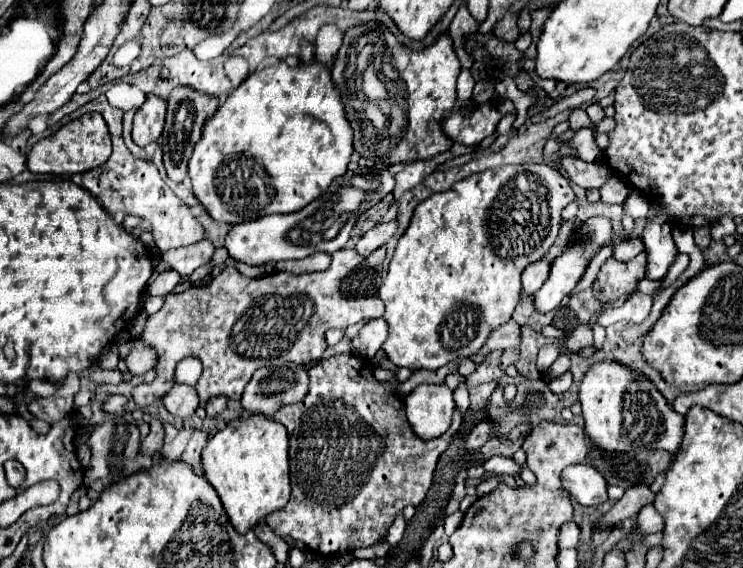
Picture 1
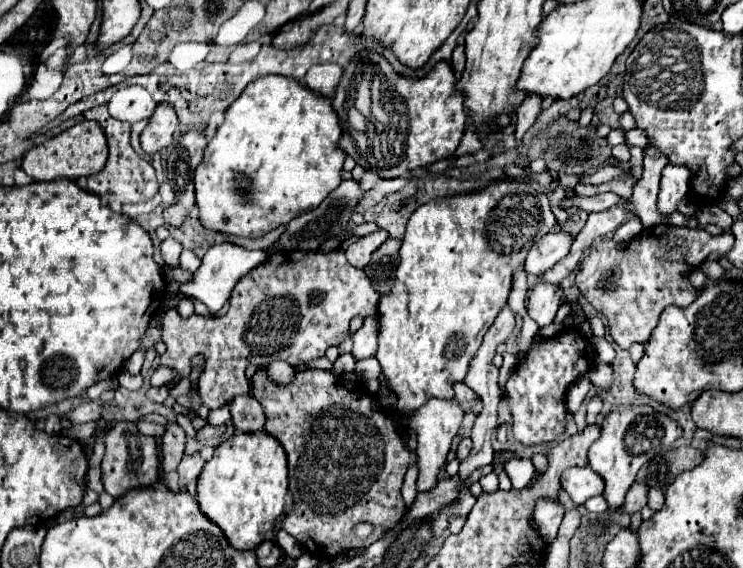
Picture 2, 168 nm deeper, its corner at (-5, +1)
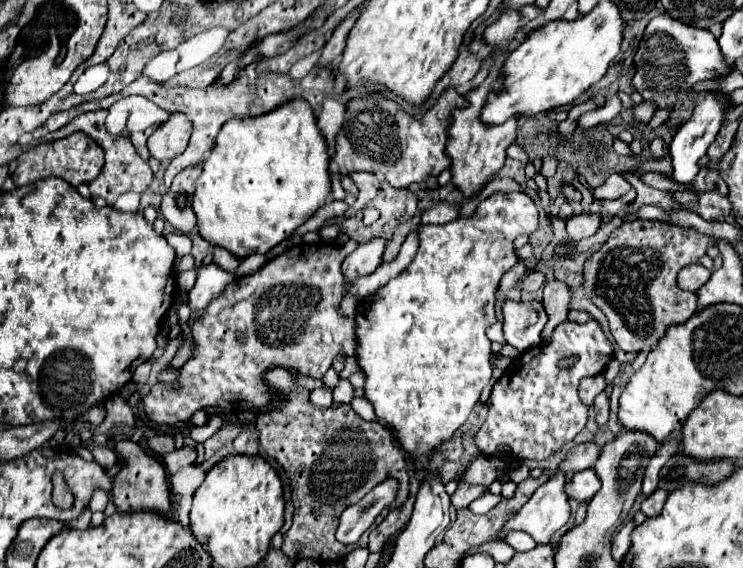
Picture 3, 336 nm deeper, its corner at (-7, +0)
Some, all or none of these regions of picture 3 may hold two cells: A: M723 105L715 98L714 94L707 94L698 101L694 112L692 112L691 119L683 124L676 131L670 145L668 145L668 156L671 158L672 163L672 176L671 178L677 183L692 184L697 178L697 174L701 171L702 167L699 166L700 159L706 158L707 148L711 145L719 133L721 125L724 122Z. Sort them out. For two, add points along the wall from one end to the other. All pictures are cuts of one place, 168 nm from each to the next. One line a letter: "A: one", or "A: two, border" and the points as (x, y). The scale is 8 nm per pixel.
A: one

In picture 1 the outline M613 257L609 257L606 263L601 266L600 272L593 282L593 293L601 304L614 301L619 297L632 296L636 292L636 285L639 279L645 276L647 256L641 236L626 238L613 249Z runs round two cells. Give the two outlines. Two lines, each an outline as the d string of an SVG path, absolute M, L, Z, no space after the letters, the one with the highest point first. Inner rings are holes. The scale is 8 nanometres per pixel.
M633 236L633 238L626 238L622 240L619 244L615 245L613 249L613 257L620 262L628 262L645 252L645 247L642 242L641 236Z
M646 252L628 262L617 261L614 257L605 262L593 282L593 293L599 302L604 304L623 295L632 296L636 292L637 281L645 276Z

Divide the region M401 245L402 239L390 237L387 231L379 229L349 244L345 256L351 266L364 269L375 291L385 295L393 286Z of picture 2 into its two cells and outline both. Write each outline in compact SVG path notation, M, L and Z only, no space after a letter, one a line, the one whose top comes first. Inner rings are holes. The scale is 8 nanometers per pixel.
M381 229L372 234L361 236L355 242L349 244L349 248L345 251L347 262L357 269L364 269L369 264L369 261L371 261L373 253L389 237L389 233Z
M389 237L379 249L373 253L371 261L364 272L372 280L372 286L380 295L391 291L394 281L394 274L400 261L400 249L402 239Z

